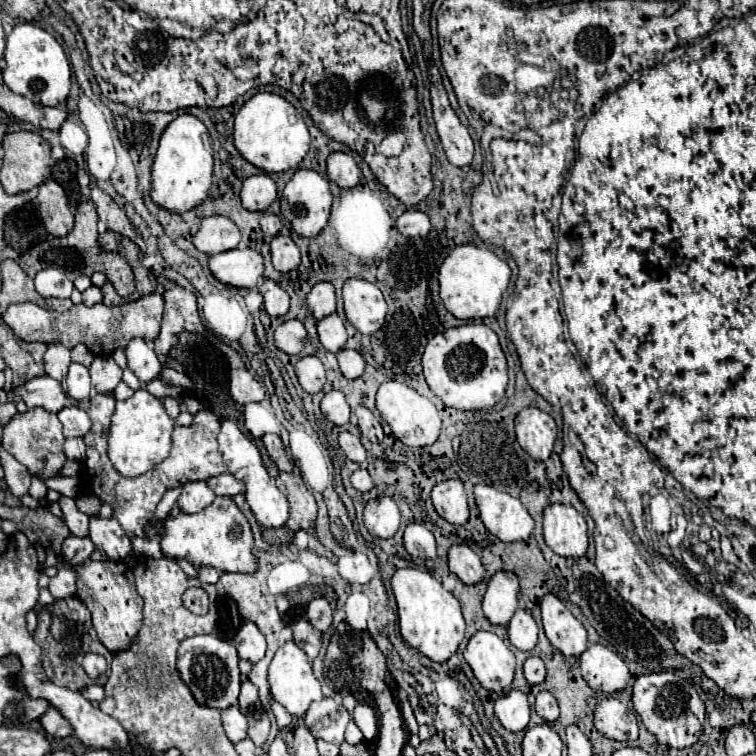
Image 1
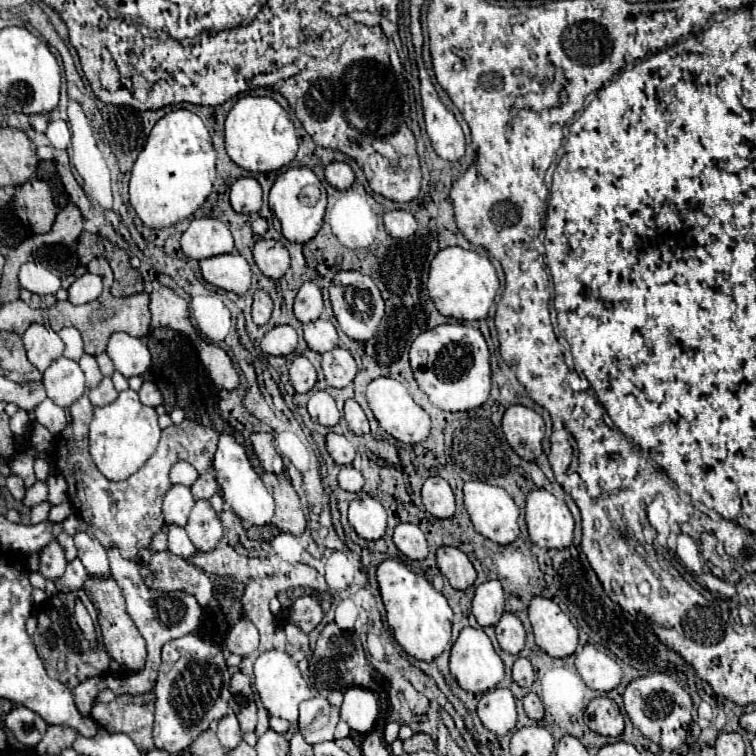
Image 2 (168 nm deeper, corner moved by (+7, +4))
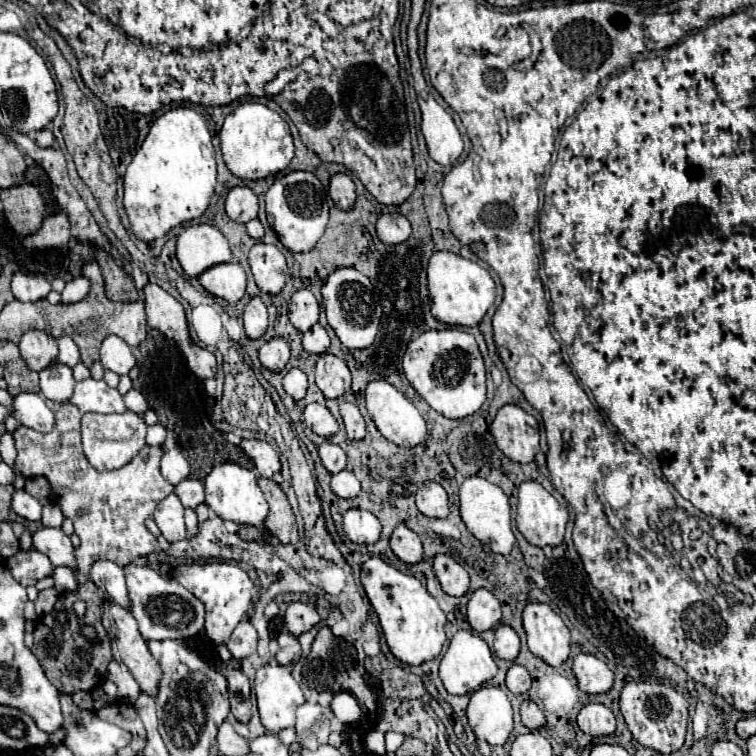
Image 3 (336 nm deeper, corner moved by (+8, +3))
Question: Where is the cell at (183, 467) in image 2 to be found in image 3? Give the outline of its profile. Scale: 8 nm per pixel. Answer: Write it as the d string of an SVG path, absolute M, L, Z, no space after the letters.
M168 432L166 442L164 442L164 454L162 454L162 460L160 460L160 472L170 484L178 484L184 478L188 478L188 474L190 474L190 464L182 456L180 448L176 446L176 440L174 440L172 432Z

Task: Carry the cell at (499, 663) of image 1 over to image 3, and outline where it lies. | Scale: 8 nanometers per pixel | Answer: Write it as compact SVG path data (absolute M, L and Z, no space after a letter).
M458 630L454 634L454 638L450 640L450 646L448 646L446 654L442 656L438 670L440 670L438 676L440 676L448 694L468 694L468 692L478 690L484 682L488 682L496 674L498 668L492 660L492 652L490 652L488 644L478 634Z

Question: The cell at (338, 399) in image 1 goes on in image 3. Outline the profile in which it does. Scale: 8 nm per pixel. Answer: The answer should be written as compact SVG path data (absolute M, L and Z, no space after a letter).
M308 404L304 408L304 422L306 426L318 434L318 436L324 436L324 438L330 438L338 432L338 422L336 418L330 414L330 410L322 404Z

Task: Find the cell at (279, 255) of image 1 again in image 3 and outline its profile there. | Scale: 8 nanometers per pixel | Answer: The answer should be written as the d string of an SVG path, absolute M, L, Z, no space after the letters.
M258 242L252 246L248 254L248 262L260 292L280 294L286 282L286 272L288 272L284 254L272 244Z

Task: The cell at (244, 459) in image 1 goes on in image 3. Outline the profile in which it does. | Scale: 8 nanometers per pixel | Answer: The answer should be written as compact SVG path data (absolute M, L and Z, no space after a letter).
M230 462L218 464L204 478L204 490L206 490L204 504L210 510L214 510L222 520L230 520L236 524L250 524L250 526L262 526L264 524L264 518L268 514L268 502L256 484L254 472L240 468L238 464L230 464Z

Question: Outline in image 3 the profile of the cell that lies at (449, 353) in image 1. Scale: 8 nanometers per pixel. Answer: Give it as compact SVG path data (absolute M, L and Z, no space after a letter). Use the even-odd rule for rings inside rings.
M462 328L428 330L414 338L402 360L404 376L412 388L442 416L466 418L472 416L486 400L486 368L478 344L472 334ZM472 352L472 366L470 366Z

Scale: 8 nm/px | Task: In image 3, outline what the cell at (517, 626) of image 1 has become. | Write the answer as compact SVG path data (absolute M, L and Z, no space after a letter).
M498 626L496 628L496 640L494 640L494 652L502 660L514 660L520 650L520 638L510 626Z

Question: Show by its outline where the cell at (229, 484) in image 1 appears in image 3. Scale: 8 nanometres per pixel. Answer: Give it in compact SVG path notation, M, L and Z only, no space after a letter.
M186 478L184 482L176 484L174 494L188 508L196 508L198 504L204 502L204 486L202 486L200 480L194 480L194 478Z

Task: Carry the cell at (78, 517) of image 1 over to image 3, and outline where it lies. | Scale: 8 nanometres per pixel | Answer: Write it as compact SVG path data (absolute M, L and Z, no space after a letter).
M98 560L90 570L90 580L96 586L104 586L110 600L130 610L128 606L128 586L124 582L124 570L108 560Z

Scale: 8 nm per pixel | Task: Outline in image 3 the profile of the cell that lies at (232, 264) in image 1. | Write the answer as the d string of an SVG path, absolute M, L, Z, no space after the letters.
M218 264L208 268L198 282L212 296L236 304L246 292L246 274L240 264Z

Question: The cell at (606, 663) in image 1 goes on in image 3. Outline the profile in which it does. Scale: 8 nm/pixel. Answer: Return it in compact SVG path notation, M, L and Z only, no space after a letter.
M578 654L572 660L572 672L576 674L580 690L586 694L602 694L608 692L614 684L612 670L592 654Z

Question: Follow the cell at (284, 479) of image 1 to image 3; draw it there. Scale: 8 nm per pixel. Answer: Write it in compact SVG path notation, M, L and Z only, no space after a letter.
M258 478L258 486L264 492L270 512L266 516L266 528L282 542L282 544L294 544L298 542L298 530L296 530L296 520L290 508L290 502L286 500L286 494L282 488L268 480L268 478Z

